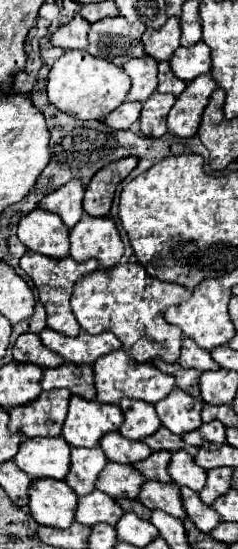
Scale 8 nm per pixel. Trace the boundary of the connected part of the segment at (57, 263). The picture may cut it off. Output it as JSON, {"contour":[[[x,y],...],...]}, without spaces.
{"contour":[[[28,251],[22,259],[20,259],[20,267],[24,269],[24,273],[34,281],[36,289],[38,289],[38,295],[40,295],[40,301],[44,303],[46,307],[46,315],[48,315],[48,327],[58,331],[58,333],[64,333],[64,335],[70,335],[70,337],[76,337],[80,333],[80,325],[70,309],[70,297],[72,297],[72,289],[76,285],[78,279],[82,279],[84,275],[90,275],[92,271],[98,269],[98,261],[90,259],[86,263],[76,263],[72,257],[64,257],[64,259],[50,259],[50,257],[42,257],[40,253],[32,253]]]}

